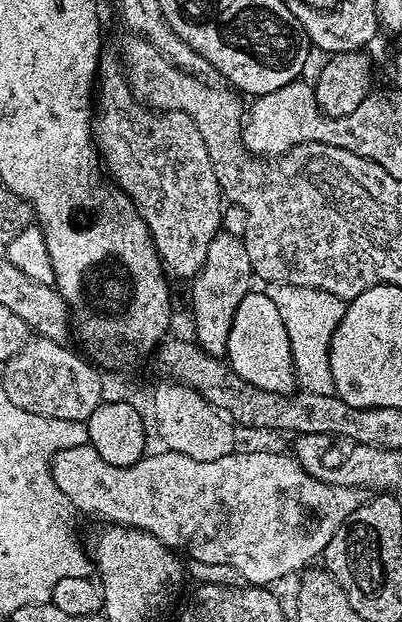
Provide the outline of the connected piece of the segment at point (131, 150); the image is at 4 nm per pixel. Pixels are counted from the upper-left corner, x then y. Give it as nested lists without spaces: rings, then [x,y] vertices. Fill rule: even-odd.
[[[106,56],[98,63],[96,110],[96,121],[92,129],[104,162],[106,158],[105,169],[109,177],[116,183],[117,189],[129,196],[142,215],[163,267],[171,275],[174,273],[178,278],[192,280],[202,271],[202,265],[208,256],[208,244],[212,244],[212,240],[222,230],[224,207],[224,195],[218,187],[204,136],[200,136],[196,124],[183,110],[159,112],[151,110],[145,102],[139,102],[126,82],[126,75],[117,57]]]

